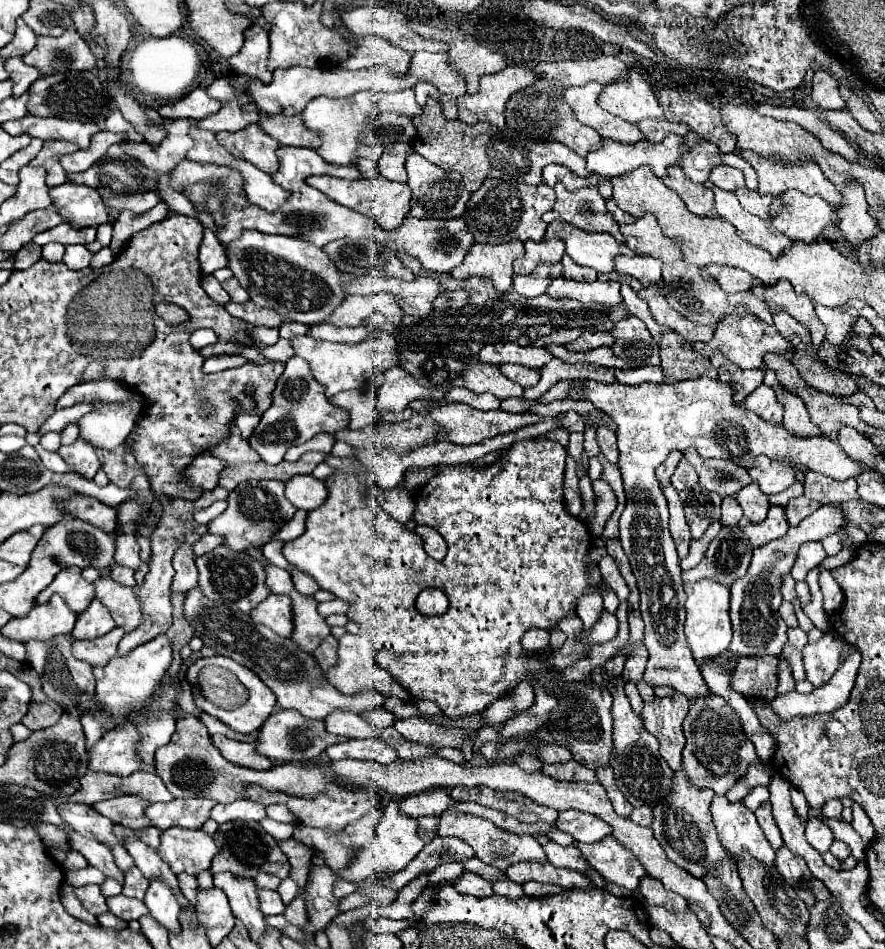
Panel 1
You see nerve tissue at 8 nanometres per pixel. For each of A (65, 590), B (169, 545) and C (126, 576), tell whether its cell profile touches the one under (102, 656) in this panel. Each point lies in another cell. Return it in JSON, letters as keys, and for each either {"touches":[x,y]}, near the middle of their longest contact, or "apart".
{"A":"apart","B":{"touches":[118,642]},"C":"apart"}

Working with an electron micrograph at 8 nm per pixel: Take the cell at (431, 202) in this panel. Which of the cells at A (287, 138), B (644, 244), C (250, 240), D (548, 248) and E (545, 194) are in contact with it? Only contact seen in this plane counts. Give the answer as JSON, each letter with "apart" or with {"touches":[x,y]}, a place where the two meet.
{"A":"apart","B":"apart","C":"apart","D":"apart","E":{"touches":[464,206]}}

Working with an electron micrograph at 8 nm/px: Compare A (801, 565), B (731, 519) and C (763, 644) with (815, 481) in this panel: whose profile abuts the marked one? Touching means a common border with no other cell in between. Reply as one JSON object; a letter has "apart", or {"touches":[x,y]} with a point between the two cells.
{"A":"apart","B":"apart","C":{"touches":[831,503]}}

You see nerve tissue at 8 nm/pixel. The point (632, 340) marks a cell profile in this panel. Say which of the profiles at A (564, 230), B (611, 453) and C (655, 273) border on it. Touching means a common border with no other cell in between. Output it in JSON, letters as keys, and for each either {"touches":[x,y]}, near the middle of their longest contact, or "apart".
{"A":"apart","B":"apart","C":"apart"}

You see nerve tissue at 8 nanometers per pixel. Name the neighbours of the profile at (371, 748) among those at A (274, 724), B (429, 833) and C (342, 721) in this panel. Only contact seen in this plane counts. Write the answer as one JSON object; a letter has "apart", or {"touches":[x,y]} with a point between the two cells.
{"A":{"touches":[334,744]},"B":"apart","C":{"touches":[361,738]}}

